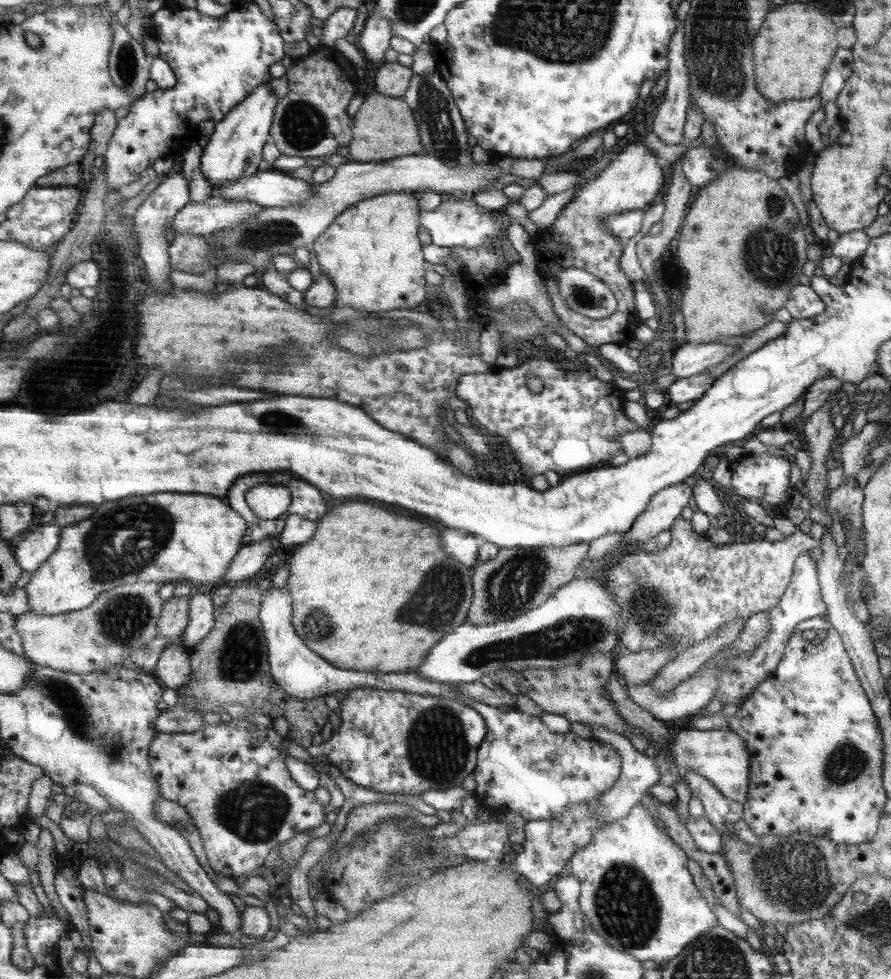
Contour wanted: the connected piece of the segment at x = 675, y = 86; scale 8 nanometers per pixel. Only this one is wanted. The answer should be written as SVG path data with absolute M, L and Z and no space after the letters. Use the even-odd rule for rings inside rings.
M680 21L675 35L671 36L671 44L668 50L668 84L666 84L667 88L663 100L659 102L658 112L652 126L652 131L666 144L680 144L680 142L683 142L688 107L691 105L690 76L688 76L687 58L684 56L684 52L685 21Z

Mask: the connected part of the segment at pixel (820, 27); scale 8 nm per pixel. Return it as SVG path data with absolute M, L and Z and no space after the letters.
M786 4L768 12L764 28L752 40L756 52L756 82L768 101L782 103L814 98L838 48L836 26L807 4Z

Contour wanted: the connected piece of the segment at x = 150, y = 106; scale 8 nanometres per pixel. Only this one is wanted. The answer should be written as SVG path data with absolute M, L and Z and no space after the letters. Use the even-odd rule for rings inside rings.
M246 2L224 16L213 18L200 14L194 8L166 8L152 16L152 36L160 48L162 58L176 76L176 86L172 89L157 89L145 93L130 104L129 114L123 118L111 144L105 149L107 181L116 192L122 186L132 184L140 174L150 168L158 158L166 154L181 154L188 150L188 125L196 126L202 121L221 122L244 99L247 99L262 85L270 81L270 66L286 57L284 39L280 36L277 24L270 21L260 11L256 2Z

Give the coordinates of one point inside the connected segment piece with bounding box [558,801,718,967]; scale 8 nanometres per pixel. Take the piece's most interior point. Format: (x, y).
(636, 891)

